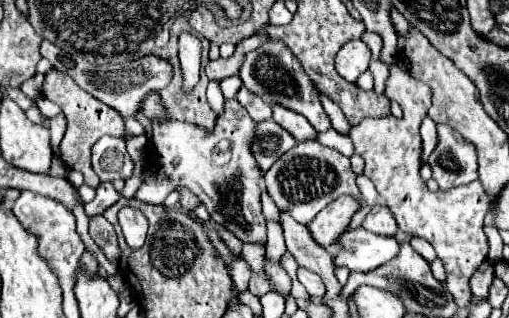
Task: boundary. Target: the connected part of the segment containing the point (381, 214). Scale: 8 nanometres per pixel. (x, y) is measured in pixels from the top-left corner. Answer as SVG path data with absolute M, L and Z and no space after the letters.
M381 205L373 207L369 211L369 215L365 217L365 221L363 221L361 227L367 229L367 231L371 231L371 233L383 235L383 237L395 237L397 235L397 223L395 223L389 207L385 207L385 205L383 207Z

